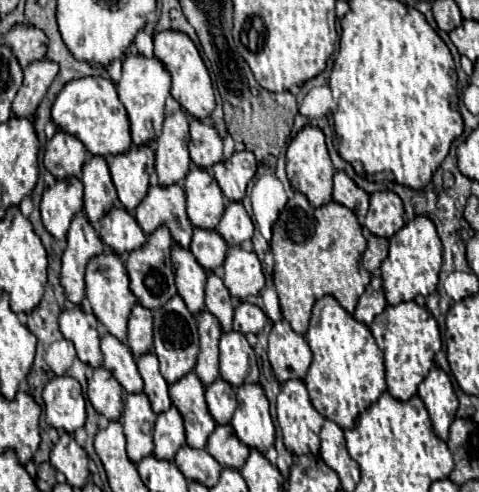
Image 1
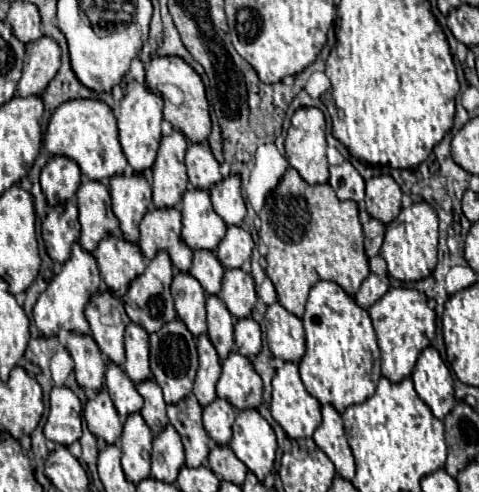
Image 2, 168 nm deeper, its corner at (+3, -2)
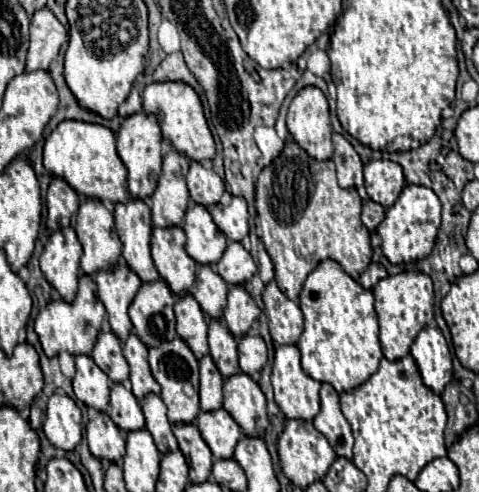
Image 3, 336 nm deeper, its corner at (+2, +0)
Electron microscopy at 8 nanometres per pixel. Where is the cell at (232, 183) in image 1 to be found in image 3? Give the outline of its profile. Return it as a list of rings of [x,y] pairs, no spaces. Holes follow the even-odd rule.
[[[232,195],[228,205],[210,205],[210,215],[214,223],[220,227],[220,231],[232,239],[232,241],[242,241],[244,235],[248,235],[248,209],[244,197]]]

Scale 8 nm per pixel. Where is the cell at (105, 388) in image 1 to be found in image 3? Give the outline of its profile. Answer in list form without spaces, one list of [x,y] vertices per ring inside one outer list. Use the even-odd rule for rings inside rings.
[[[98,413],[96,419],[88,421],[86,425],[88,433],[88,445],[94,457],[104,457],[108,461],[120,461],[124,455],[124,431],[110,421],[106,413]]]

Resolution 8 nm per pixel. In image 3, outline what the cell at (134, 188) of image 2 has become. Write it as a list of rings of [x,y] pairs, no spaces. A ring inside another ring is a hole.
[[[130,197],[126,203],[114,203],[114,221],[118,237],[124,245],[122,249],[124,261],[142,281],[148,283],[160,279],[154,261],[150,257],[150,233],[152,233],[150,207],[136,197]]]

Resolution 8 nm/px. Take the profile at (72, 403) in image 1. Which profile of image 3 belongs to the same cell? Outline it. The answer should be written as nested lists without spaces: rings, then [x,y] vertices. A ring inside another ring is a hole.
[[[54,393],[48,399],[46,419],[44,419],[44,433],[48,441],[54,447],[60,447],[64,451],[72,451],[82,435],[82,413],[74,399],[70,399],[66,393]]]

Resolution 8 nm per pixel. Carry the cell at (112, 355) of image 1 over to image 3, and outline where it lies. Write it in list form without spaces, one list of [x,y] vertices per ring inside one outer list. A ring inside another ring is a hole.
[[[124,383],[112,385],[108,415],[124,431],[136,431],[144,427],[144,413],[140,409],[140,403]]]

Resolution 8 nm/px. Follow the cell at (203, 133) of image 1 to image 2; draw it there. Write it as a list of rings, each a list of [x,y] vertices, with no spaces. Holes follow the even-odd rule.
[[[191,143],[187,147],[185,165],[187,165],[187,171],[189,171],[189,183],[195,189],[209,191],[211,185],[215,185],[215,183],[219,183],[223,179],[221,173],[219,173],[217,159],[213,157],[211,149],[207,149],[205,145]]]

